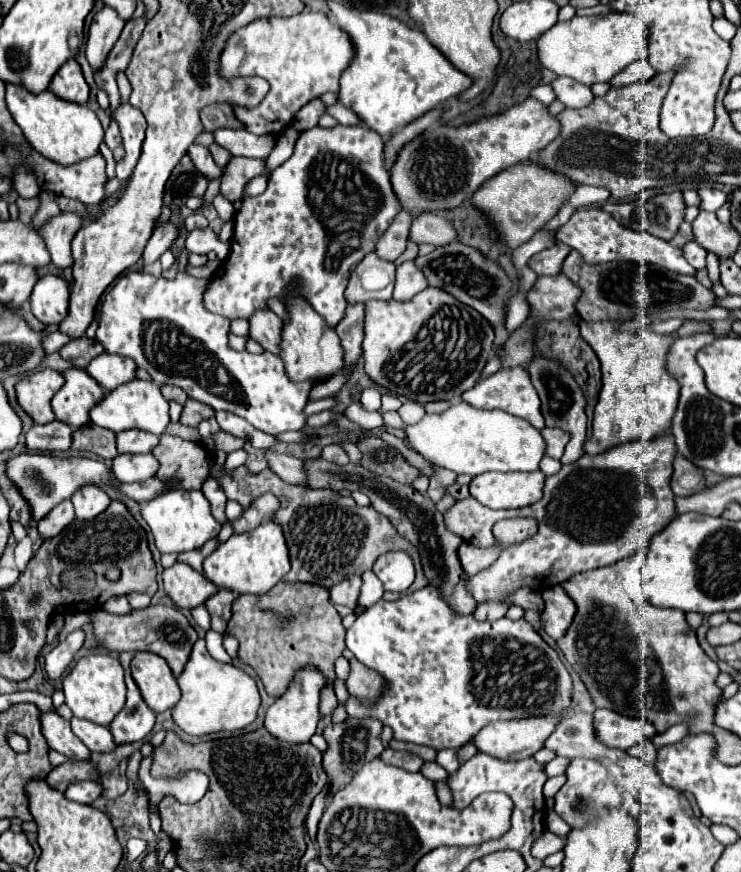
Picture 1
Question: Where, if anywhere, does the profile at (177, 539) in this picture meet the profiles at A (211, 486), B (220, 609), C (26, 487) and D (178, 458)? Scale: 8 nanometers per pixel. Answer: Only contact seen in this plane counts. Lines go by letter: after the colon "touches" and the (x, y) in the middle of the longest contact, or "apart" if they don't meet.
A: touches (210, 508)
B: apart
C: touches (155, 497)
D: touches (185, 489)

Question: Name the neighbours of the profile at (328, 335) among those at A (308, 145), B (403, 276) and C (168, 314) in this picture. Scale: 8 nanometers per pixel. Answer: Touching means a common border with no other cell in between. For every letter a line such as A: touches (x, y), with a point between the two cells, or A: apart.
A: touches (310, 308)
B: apart
C: touches (289, 377)

